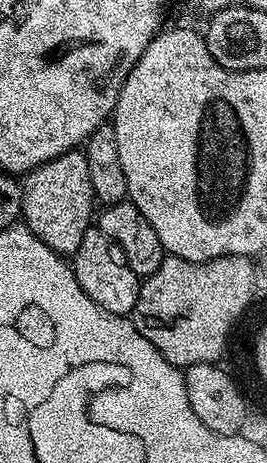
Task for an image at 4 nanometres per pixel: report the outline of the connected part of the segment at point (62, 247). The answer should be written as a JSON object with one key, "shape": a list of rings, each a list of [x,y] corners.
{"shape":[[[86,151],[66,152],[31,172],[21,180],[23,186],[22,223],[30,232],[37,234],[49,250],[64,258],[74,257],[81,238],[92,227],[97,212],[97,201],[93,194],[93,182],[89,182],[89,162]]]}

